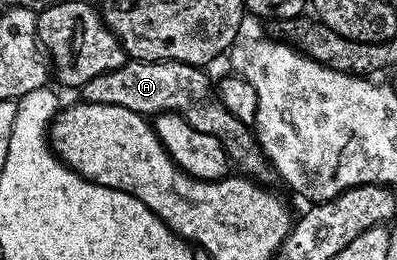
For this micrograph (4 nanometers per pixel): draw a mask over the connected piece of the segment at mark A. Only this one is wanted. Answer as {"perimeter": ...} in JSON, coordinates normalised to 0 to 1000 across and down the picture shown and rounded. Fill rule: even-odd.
{"perimeter":[[[317,231],[310,258],[282,265],[275,281],[239,288],[219,319],[209,319],[199,346],[202,385],[227,388],[229,396],[270,396],[272,404],[297,404],[320,412],[320,427],[340,427],[358,442],[393,442],[398,435],[448,435],[491,504],[511,504],[521,519],[542,519],[552,535],[557,562],[567,569],[567,596],[589,638],[597,635],[610,669],[630,688],[645,688],[650,700],[675,700],[678,665],[683,673],[683,638],[670,588],[657,577],[655,550],[647,546],[647,515],[630,485],[605,469],[564,408],[557,377],[542,354],[539,331],[526,331],[526,296],[516,285],[514,262],[448,235],[340,235]]]}

